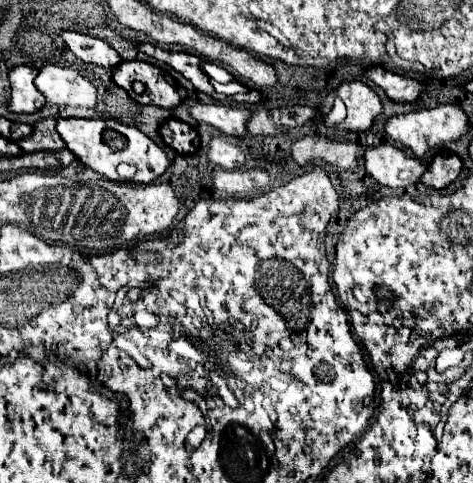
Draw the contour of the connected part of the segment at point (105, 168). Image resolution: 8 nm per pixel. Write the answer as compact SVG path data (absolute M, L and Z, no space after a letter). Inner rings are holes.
M58 119L58 127L56 131L60 133L60 137L66 141L66 147L90 169L94 169L96 173L116 181L118 179L118 171L116 167L120 163L130 163L136 165L138 171L134 175L136 183L152 183L156 179L160 179L168 167L170 167L170 159L164 153L164 149L160 145L156 145L148 135L144 135L140 129L136 127L128 127L122 125L114 119Z

